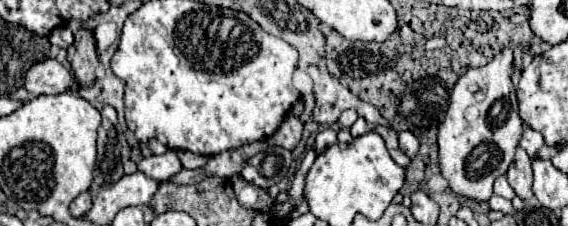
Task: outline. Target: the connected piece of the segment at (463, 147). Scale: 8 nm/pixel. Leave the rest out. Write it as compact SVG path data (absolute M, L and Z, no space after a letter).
M503 49L499 55L495 55L493 61L489 61L485 67L471 69L465 75L459 77L453 93L451 103L447 109L447 117L439 125L439 159L441 159L441 173L449 181L449 187L463 197L475 199L475 201L487 201L493 193L493 181L495 177L507 173L515 147L519 145L519 139L523 135L525 123L519 117L517 111L517 95L513 85L513 51Z

